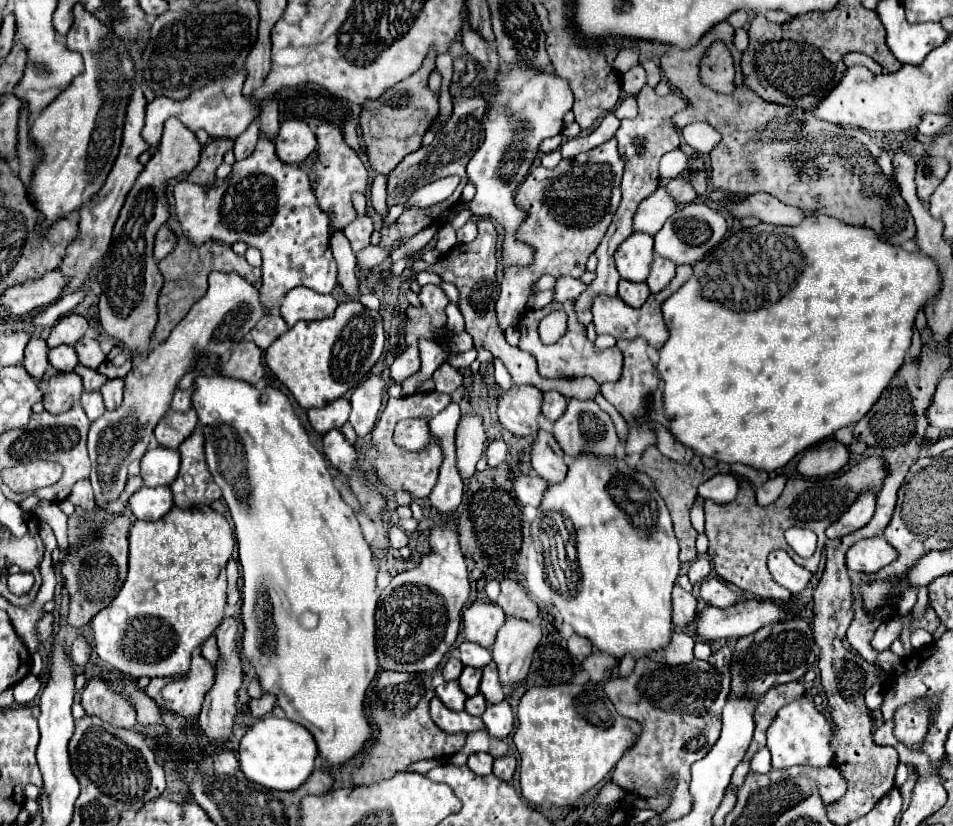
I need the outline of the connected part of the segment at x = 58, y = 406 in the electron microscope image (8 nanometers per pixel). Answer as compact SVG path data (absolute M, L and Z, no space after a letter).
M48 370L38 382L44 394L44 408L50 414L62 414L72 408L72 404L82 396L82 382L74 372Z

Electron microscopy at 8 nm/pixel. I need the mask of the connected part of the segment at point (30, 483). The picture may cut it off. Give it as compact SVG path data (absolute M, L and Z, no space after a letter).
M28 462L2 470L2 480L16 493L34 492L38 488L56 484L60 474L62 470L56 466L56 462Z

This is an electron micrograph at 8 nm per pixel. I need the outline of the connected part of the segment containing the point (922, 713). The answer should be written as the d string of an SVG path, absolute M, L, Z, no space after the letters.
M914 702L896 712L894 734L912 750L920 750L928 732L928 702Z

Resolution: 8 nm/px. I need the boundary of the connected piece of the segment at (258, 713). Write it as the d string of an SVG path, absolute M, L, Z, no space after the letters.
M264 694L262 698L248 702L250 712L252 712L254 718L262 718L262 716L266 716L268 712L272 712L274 704L276 704L276 696L274 696L274 694Z

